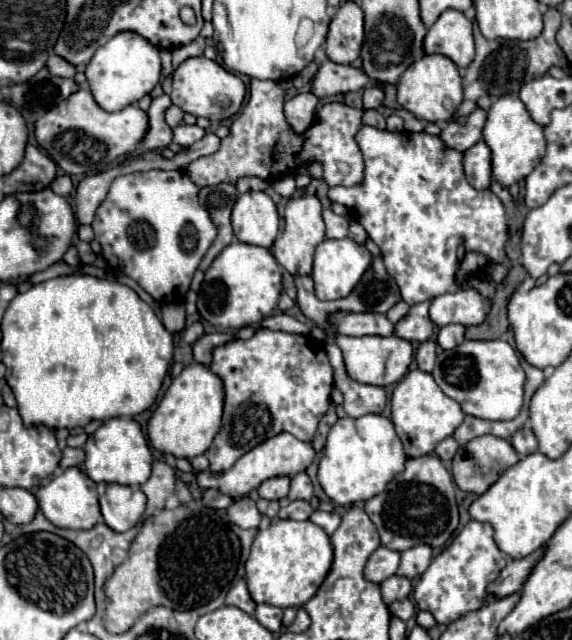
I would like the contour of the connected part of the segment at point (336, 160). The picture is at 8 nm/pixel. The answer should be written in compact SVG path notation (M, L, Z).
M252 80L250 100L244 106L242 114L232 122L230 134L222 138L222 144L214 154L194 160L186 168L186 174L198 186L214 186L220 182L236 184L236 180L244 176L256 176L272 182L276 180L276 176L286 174L286 170L290 170L288 164L292 164L294 170L302 164L320 162L324 168L324 180L330 188L354 186L362 182L364 170L362 154L356 144L356 134L362 128L362 112L368 108L380 108L382 98L382 88L366 88L362 108L352 108L342 102L324 104L318 110L316 122L306 132L296 132L284 118L284 90L280 88L280 84L274 80Z

